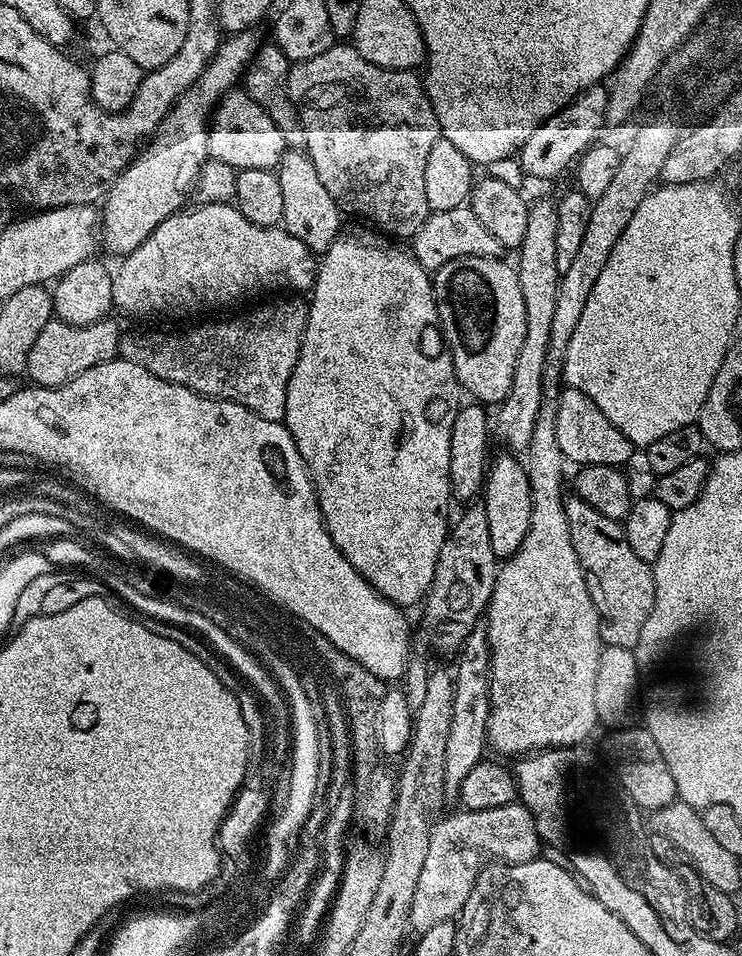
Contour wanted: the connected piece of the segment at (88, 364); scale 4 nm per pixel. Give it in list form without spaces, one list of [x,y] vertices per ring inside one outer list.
[[[105,318],[89,324],[67,324],[58,319],[50,319],[38,333],[38,338],[30,347],[26,376],[33,385],[41,388],[57,388],[98,366],[102,362],[113,359],[121,351],[122,335],[120,328]]]

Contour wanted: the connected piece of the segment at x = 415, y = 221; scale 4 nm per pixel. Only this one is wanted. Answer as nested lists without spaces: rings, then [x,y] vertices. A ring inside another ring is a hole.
[[[333,43],[326,54],[317,54],[314,58],[297,60],[288,69],[288,93],[295,102],[296,109],[300,115],[300,121],[308,129],[308,147],[306,149],[308,157],[314,162],[314,170],[318,170],[318,178],[326,185],[326,190],[330,190],[330,198],[345,213],[353,212],[356,216],[361,216],[361,221],[367,222],[373,229],[387,234],[392,238],[405,236],[411,238],[416,235],[416,231],[426,222],[430,215],[430,209],[426,202],[426,161],[430,155],[430,149],[434,147],[434,142],[442,139],[440,123],[434,114],[434,106],[428,97],[428,90],[424,86],[424,81],[415,71],[394,70],[393,68],[383,68],[374,66],[374,62],[366,62],[362,54],[351,43]]]

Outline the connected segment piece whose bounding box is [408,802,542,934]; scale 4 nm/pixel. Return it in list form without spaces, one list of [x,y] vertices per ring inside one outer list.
[[[513,802],[477,812],[456,810],[453,816],[446,816],[437,819],[432,827],[430,846],[426,846],[426,862],[422,862],[418,890],[408,915],[411,931],[416,934],[430,930],[430,926],[438,926],[438,922],[459,917],[486,858],[505,864],[521,864],[541,855],[542,841],[536,832],[536,820],[524,804]]]

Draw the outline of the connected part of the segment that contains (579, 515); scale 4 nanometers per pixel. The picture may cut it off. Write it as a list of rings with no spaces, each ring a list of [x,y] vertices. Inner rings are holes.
[[[575,494],[569,495],[564,501],[564,513],[566,526],[570,526],[570,542],[574,542],[574,554],[578,554],[584,567],[590,598],[600,615],[601,645],[635,649],[656,601],[652,565],[634,554],[630,542],[626,542],[623,523],[598,514],[590,502],[580,500]]]

